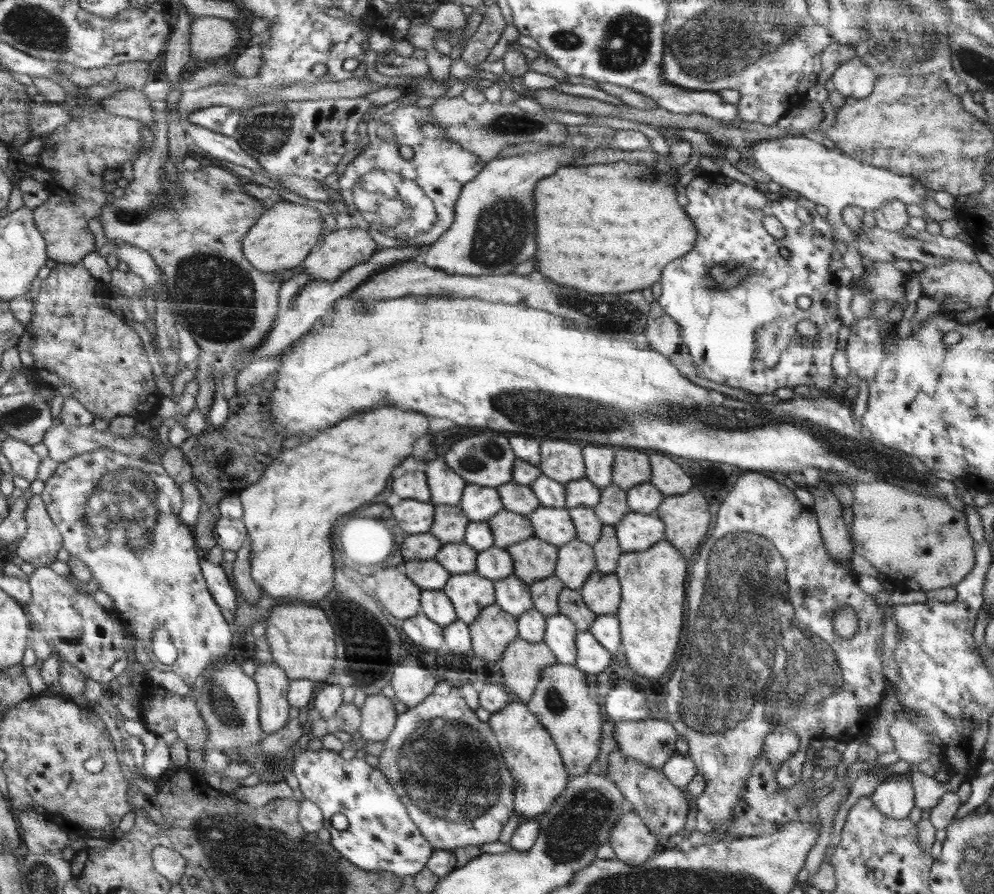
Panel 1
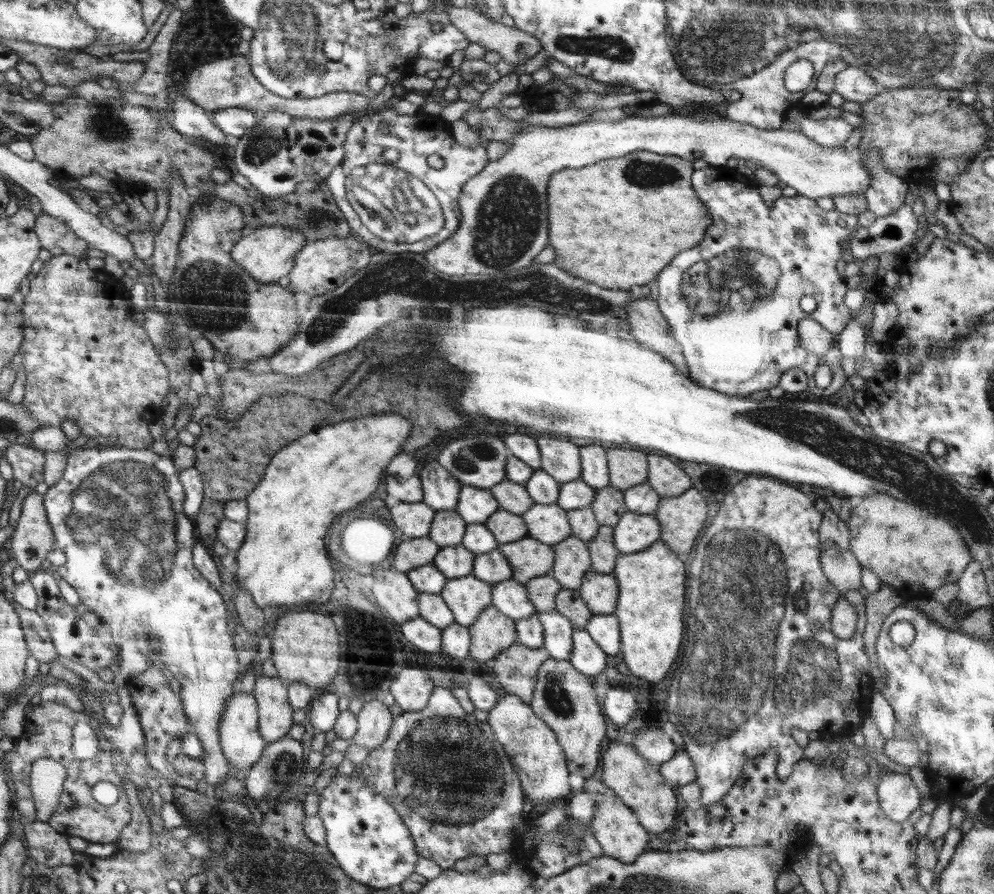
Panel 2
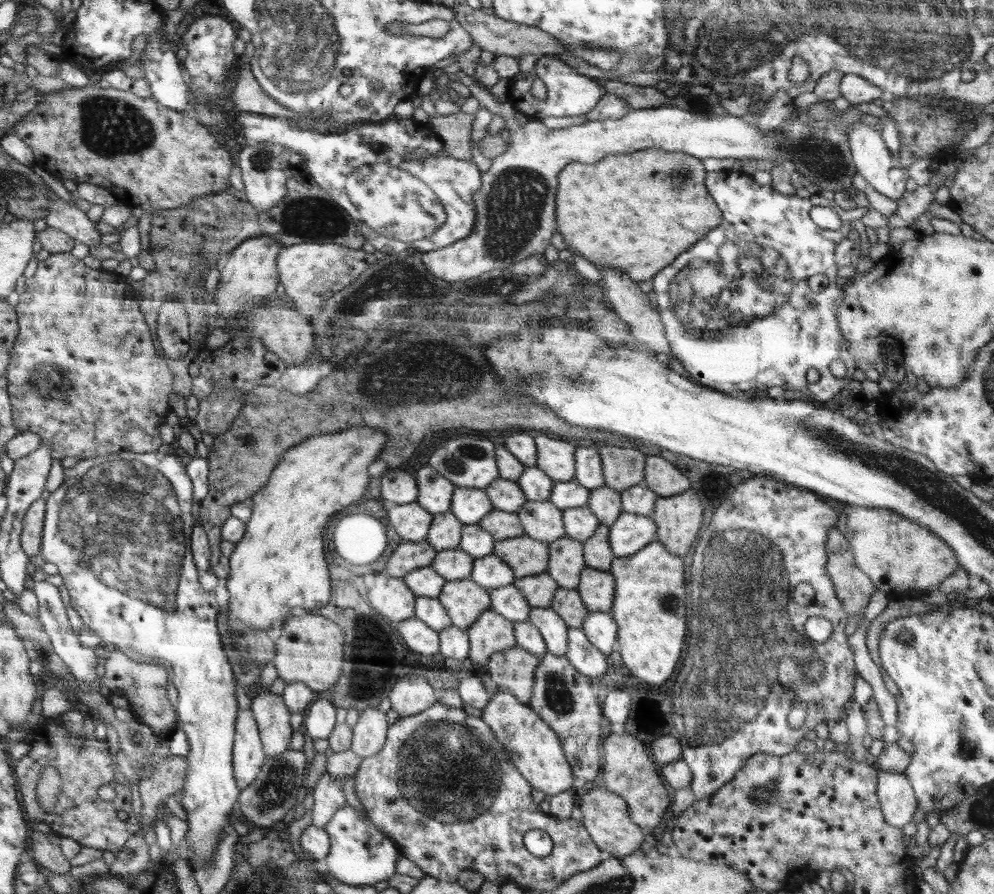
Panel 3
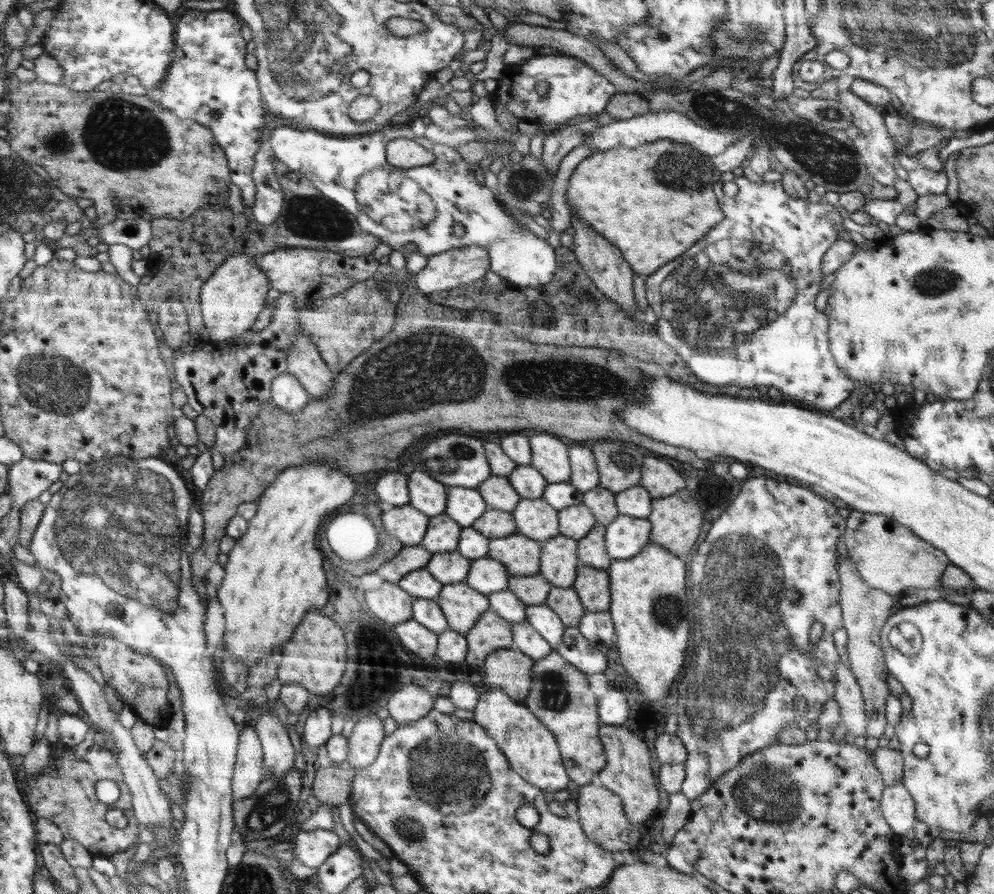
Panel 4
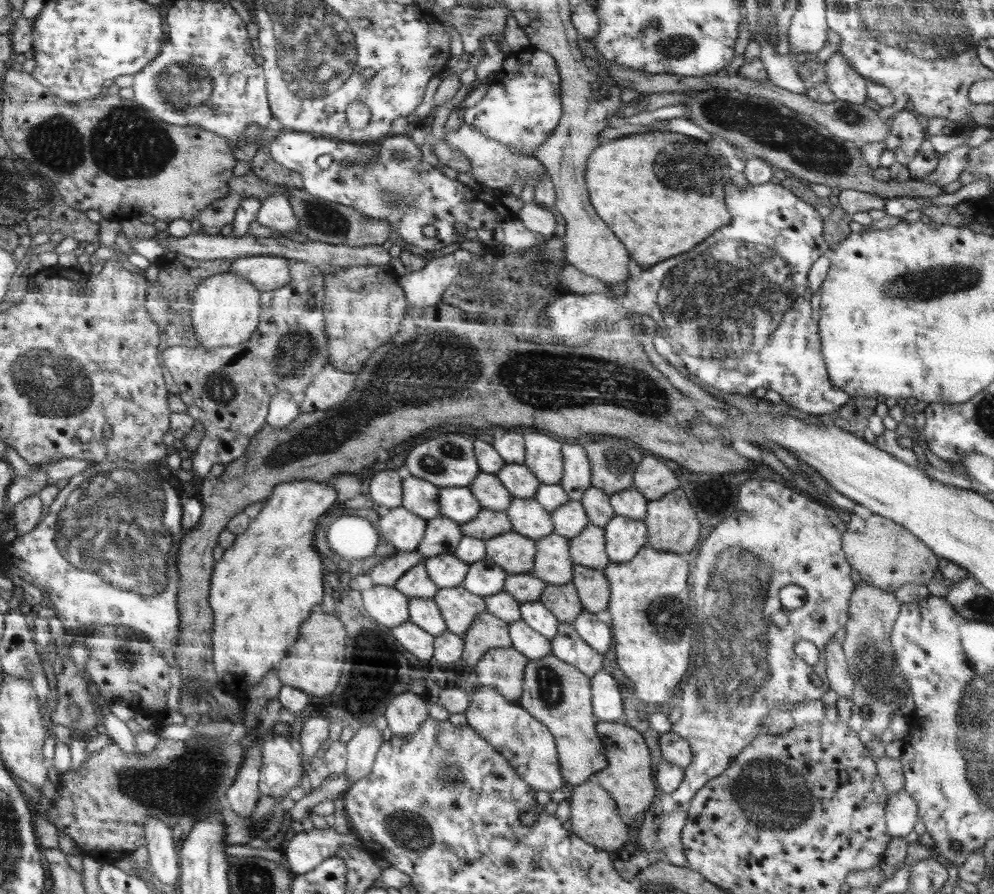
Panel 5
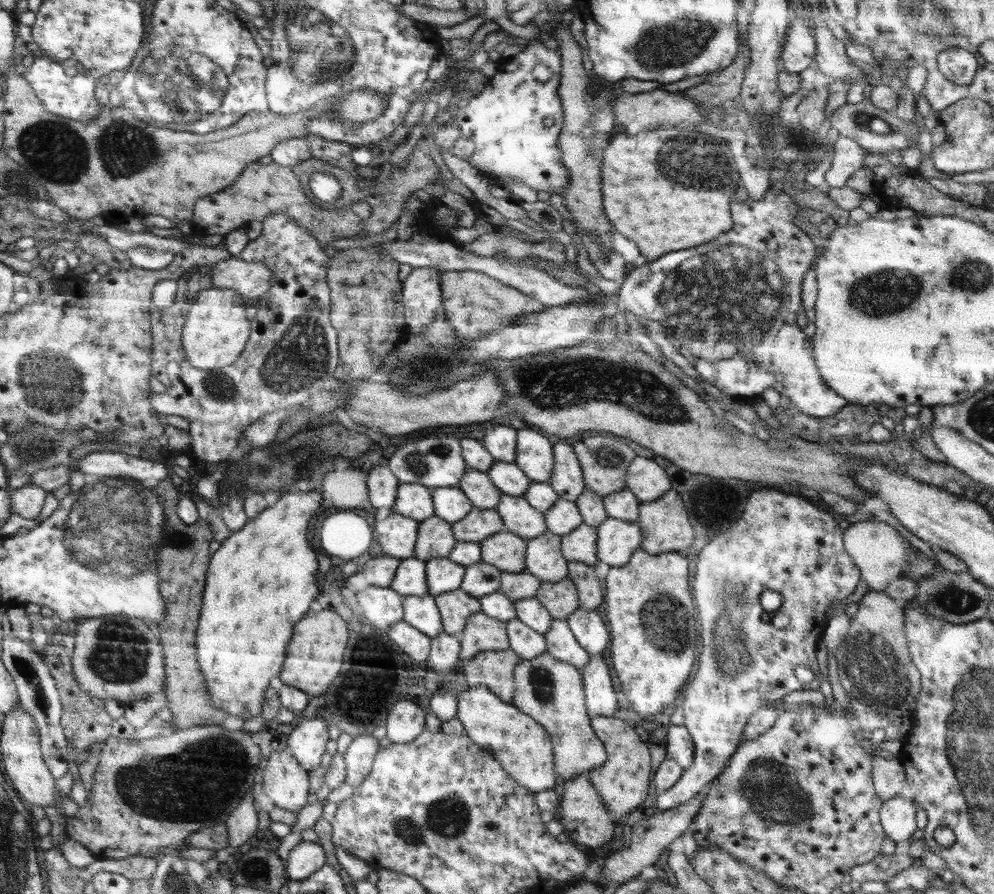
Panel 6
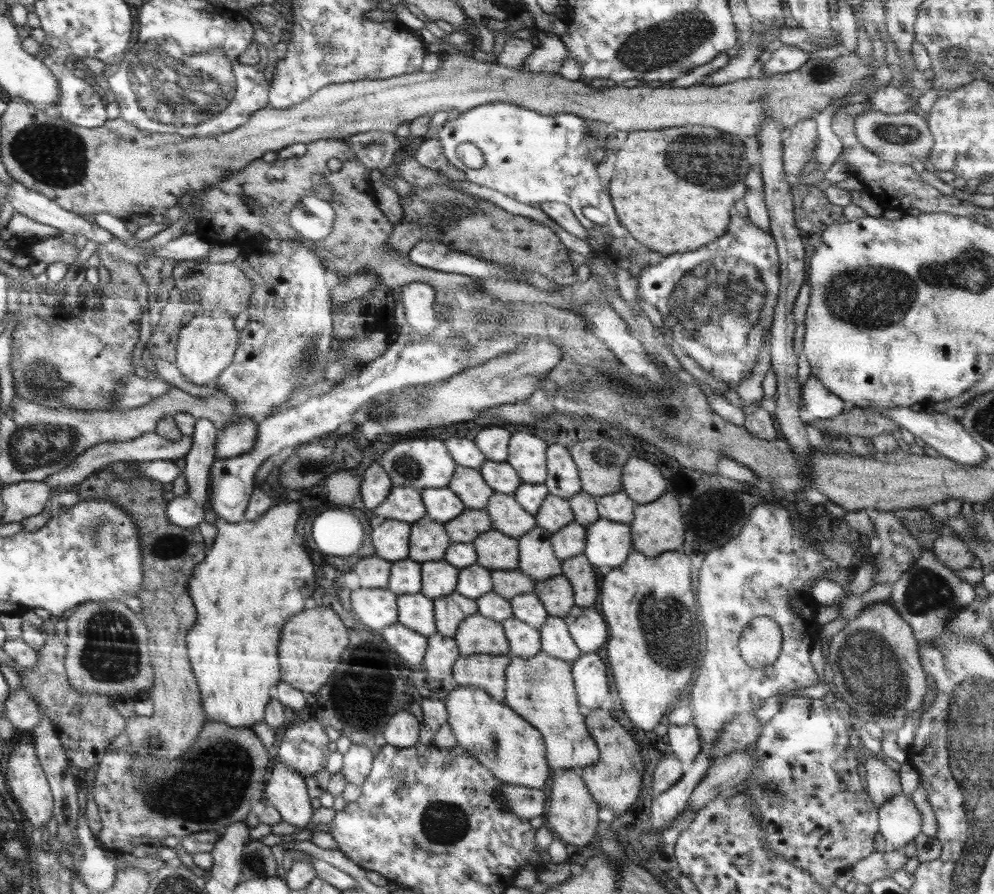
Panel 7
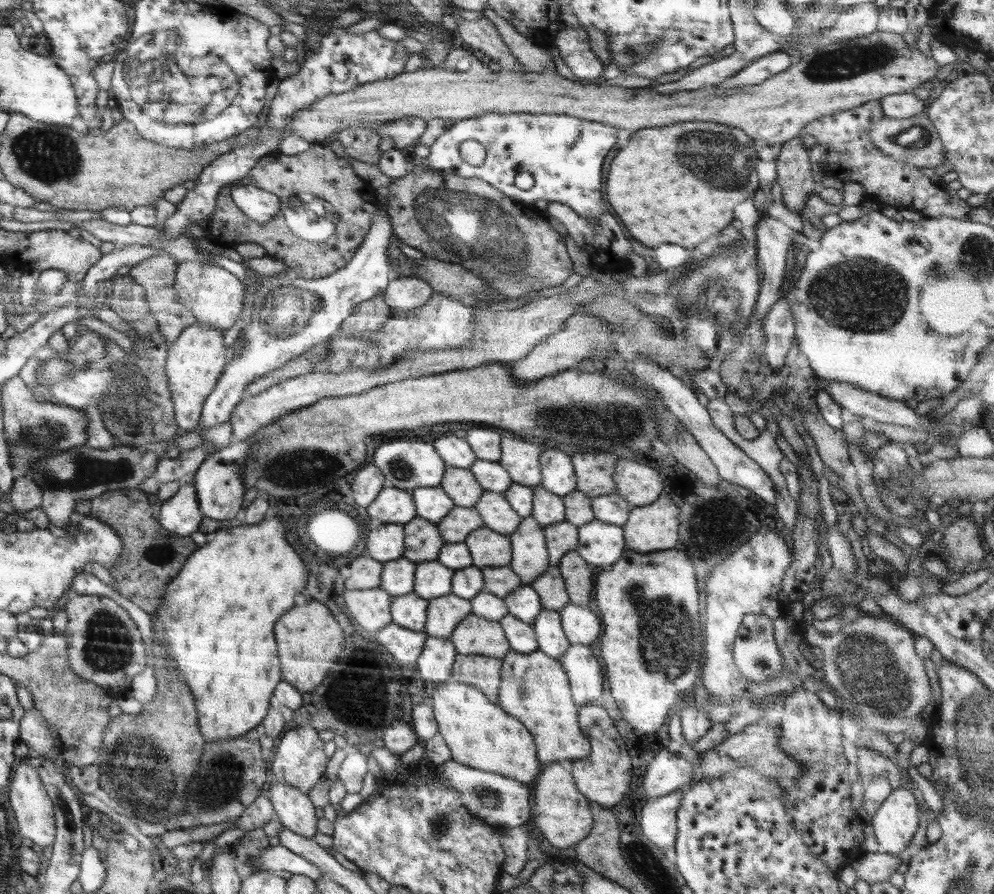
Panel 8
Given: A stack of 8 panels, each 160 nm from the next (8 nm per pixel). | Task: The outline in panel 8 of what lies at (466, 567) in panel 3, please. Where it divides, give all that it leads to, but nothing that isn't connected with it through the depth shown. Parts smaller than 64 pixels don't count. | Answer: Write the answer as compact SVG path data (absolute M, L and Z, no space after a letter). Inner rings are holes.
M440 561L417 563L413 593L425 599L435 599L451 592L455 570Z

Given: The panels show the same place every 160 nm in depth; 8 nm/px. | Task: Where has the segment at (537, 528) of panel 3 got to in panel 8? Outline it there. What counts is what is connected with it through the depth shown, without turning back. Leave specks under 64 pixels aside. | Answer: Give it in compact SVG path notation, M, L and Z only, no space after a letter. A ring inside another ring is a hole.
M484 491L474 508L480 513L486 527L503 535L512 534L522 522L522 517L510 506L503 493Z

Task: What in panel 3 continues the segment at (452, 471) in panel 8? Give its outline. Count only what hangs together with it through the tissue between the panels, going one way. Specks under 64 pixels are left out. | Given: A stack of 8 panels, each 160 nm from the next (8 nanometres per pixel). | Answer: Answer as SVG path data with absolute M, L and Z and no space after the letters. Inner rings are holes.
M499 478L485 488L494 509L516 513L527 501L517 482Z

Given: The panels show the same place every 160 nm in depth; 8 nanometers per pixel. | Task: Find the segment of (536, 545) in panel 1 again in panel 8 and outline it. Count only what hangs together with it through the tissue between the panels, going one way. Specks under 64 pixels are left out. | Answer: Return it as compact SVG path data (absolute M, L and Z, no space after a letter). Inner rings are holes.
M482 526L471 532L465 540L473 565L478 568L510 566L512 560L509 535L494 532Z

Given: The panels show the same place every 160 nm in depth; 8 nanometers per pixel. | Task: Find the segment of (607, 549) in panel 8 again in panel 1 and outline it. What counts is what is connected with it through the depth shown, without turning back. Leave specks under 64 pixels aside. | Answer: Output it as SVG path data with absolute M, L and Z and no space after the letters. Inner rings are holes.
M629 511L615 525L615 533L624 553L649 550L665 538L665 524L656 514Z

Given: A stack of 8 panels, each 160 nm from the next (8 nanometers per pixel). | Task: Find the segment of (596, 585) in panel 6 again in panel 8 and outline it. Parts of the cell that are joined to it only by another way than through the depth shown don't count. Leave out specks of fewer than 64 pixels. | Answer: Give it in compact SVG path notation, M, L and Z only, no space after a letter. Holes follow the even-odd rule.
M576 550L567 552L557 566L564 579L569 602L582 607L589 606L590 593L593 592L592 566Z

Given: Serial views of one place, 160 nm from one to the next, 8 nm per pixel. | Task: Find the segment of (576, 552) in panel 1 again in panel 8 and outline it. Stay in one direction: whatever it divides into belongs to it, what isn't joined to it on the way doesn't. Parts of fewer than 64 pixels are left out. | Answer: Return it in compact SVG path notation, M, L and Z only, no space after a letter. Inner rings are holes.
M526 517L509 537L512 549L510 568L523 584L530 584L550 567L542 526L534 517Z

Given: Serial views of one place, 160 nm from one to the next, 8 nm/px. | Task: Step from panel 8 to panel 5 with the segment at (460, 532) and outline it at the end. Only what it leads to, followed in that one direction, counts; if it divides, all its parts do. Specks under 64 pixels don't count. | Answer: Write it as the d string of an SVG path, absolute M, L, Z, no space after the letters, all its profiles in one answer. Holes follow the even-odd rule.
M481 508L472 520L461 524L461 531L463 536L473 536L486 541L512 531L512 527L505 511Z

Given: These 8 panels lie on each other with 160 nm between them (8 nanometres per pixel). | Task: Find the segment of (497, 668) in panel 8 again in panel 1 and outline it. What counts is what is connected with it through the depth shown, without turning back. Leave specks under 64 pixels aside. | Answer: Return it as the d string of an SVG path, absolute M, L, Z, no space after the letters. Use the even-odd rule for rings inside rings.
M514 639L499 658L505 686L522 702L528 702L541 679L542 671L557 663L547 644Z

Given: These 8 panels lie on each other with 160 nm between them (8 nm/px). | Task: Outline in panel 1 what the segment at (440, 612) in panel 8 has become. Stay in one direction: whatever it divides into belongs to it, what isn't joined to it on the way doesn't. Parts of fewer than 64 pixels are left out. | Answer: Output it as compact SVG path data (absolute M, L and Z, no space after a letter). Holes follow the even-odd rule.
M476 572L451 574L441 589L456 608L457 620L470 624L483 609L495 603L494 583Z

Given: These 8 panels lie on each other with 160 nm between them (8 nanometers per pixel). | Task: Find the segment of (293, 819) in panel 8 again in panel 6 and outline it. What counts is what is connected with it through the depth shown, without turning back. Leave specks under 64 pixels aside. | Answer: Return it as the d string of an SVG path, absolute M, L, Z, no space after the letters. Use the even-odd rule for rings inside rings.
M290 749L267 751L267 765L263 771L264 794L277 808L298 814L306 804L306 796L311 793L308 772Z

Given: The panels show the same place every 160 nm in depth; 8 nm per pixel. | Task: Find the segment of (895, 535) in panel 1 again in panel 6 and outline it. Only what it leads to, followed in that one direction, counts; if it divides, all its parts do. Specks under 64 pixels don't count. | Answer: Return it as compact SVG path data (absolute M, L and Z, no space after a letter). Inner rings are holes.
M876 520L852 523L844 529L843 547L859 568L861 580L864 580L872 591L884 591L890 582L900 578L911 560L915 563L915 552L919 551L894 527Z

